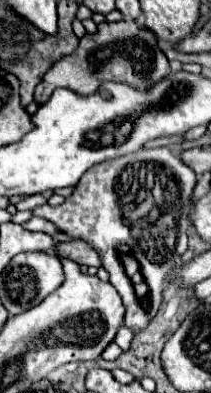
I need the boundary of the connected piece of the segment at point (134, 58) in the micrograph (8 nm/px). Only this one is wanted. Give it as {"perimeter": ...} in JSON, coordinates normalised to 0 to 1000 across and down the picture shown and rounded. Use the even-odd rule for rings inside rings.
{"perimeter":[[[583,48],[545,59],[488,53],[460,64],[450,84],[403,84],[384,94],[355,135],[308,140],[242,165],[166,226],[166,257],[213,262],[270,221],[318,221],[374,242],[431,242],[450,237],[450,221],[517,201],[602,206],[659,226],[697,226],[697,216],[725,216],[791,186],[810,186],[801,155],[754,125],[744,94],[716,74],[668,74],[640,48]]]}

